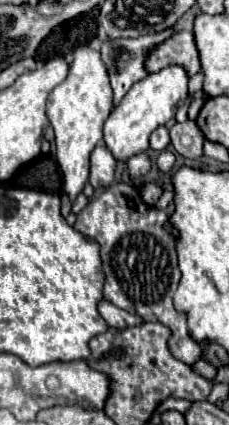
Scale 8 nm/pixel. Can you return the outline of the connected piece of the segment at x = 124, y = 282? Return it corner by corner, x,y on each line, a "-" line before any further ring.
114,184
110,188
106,188
100,196
96,196
80,214
78,220
74,224
74,228
78,232
84,232
86,236
94,238
100,244
100,256
102,256
102,268
106,274
106,282
104,282
104,298
108,302
112,302
118,308
124,308
132,314
142,316
148,322
162,322
172,330
172,338
170,338
170,350
172,354
182,360
184,364
194,364
202,352
200,344
190,336
188,332
188,322
186,322
186,314
184,312
176,312
174,304
172,304
172,296
178,288
180,282
180,270
178,270
178,260
176,260
176,238
178,232
172,228
166,230
168,226
168,214
166,210
160,210
156,206
148,206
142,196
140,196
140,188
132,186
132,184

